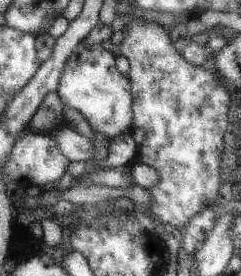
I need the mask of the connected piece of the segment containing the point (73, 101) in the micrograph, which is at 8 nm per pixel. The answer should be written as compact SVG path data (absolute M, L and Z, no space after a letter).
M82 40L78 44L73 53L66 59L56 93L64 107L76 110L95 132L99 132L106 137L113 137L120 134L124 129L129 130L132 128L130 81L127 79L127 76L119 74L115 69L114 55L110 51L100 47L100 43L86 44Z

